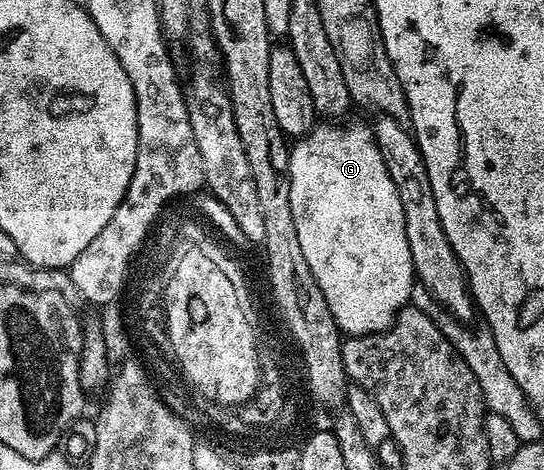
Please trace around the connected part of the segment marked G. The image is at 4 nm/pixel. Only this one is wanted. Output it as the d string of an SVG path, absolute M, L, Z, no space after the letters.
M333 122L319 124L310 127L289 149L291 218L295 218L295 234L299 234L303 258L307 258L315 282L323 290L323 298L327 298L338 329L346 337L384 332L392 326L398 312L410 303L415 287L399 192L387 174L370 127L349 124L346 128L337 128L341 126Z

